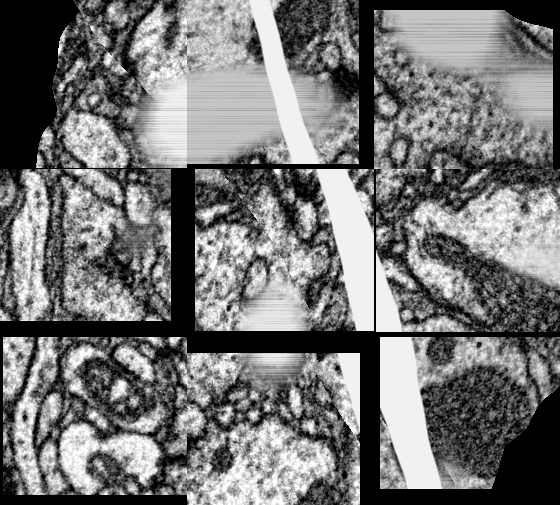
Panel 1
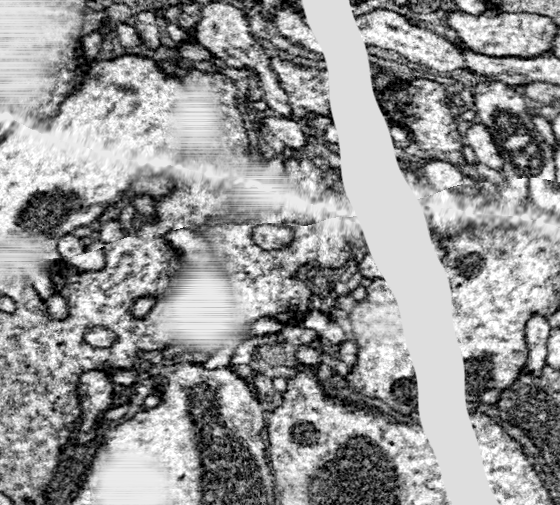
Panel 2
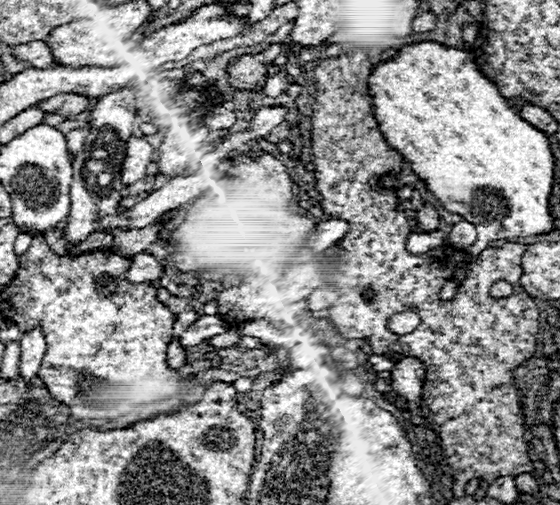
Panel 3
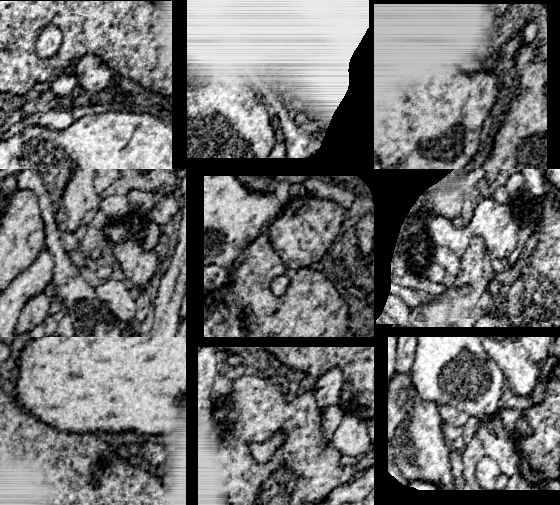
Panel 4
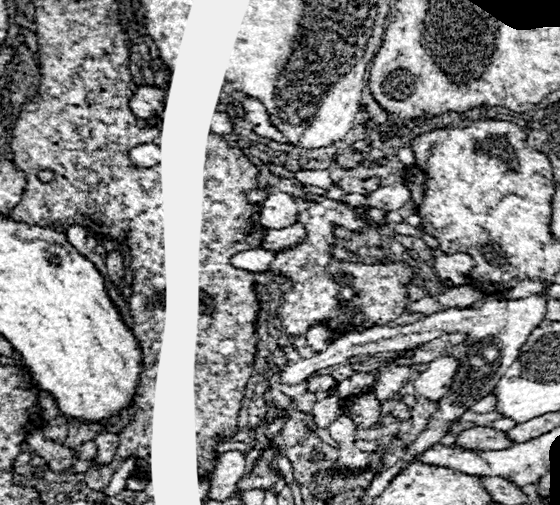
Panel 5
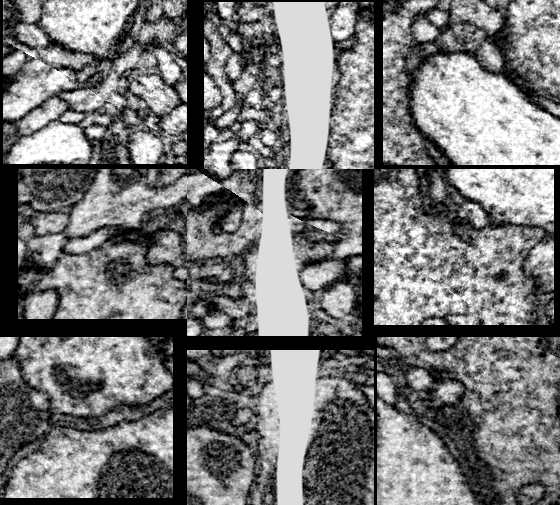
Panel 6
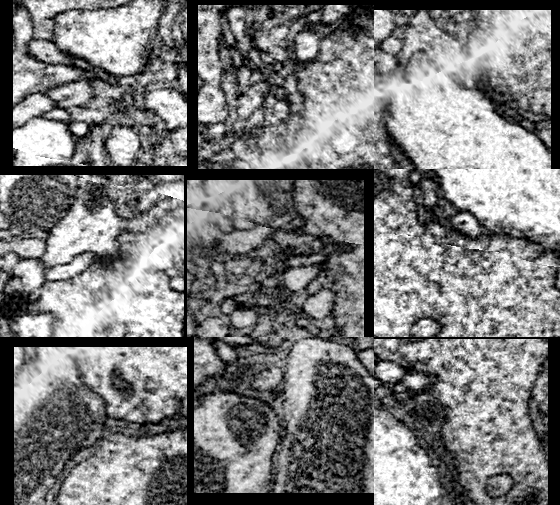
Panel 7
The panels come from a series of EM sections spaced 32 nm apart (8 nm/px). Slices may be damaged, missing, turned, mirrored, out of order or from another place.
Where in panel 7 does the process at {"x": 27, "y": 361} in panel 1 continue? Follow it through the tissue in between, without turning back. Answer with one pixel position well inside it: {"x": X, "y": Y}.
{"x": 119, "y": 38}

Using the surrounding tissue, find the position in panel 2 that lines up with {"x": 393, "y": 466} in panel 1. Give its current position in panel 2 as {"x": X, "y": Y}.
{"x": 387, "y": 443}

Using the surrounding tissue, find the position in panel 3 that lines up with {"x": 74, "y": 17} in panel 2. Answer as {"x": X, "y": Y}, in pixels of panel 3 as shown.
{"x": 487, "y": 3}

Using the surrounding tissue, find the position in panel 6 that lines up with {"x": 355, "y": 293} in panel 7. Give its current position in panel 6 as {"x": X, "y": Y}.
{"x": 378, "y": 282}

